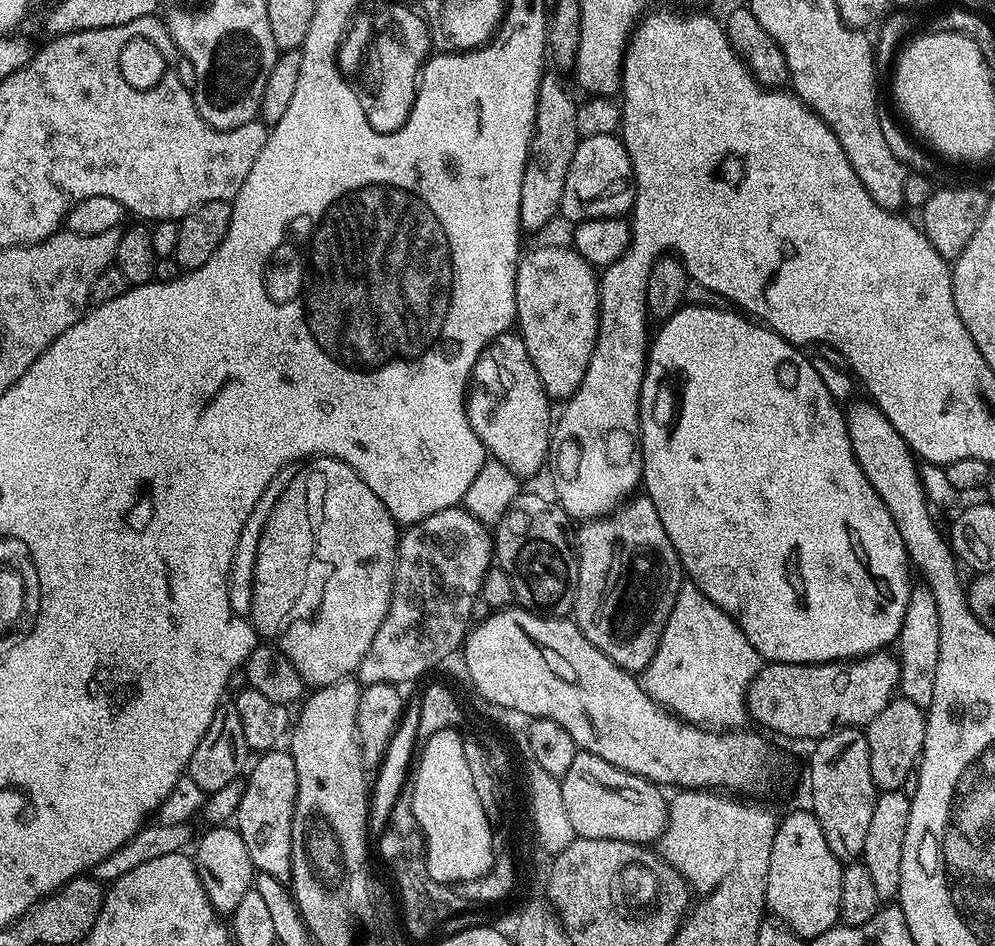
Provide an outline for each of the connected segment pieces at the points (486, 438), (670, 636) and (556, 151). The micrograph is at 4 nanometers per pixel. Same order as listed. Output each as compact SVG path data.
M536 392L534 398L520 398L520 412L516 408L516 402L512 398L512 404L508 400L508 414L504 410L504 400L500 400L498 408L500 416L490 416L488 420L468 420L478 434L478 438L484 443L485 453L489 457L502 462L502 466L509 468L517 478L532 476L544 464L544 459L550 456L550 420L548 424L548 404L550 398L544 392Z
M684 582L678 590L678 598L664 627L658 650L650 666L642 673L642 687L653 700L681 717L717 716L728 727L725 729L736 730L732 728L738 727L744 716L746 720L746 689L760 673L761 667L761 656L754 646L750 646L746 634L742 634L738 625L718 606L714 606L714 602L710 602L710 598L706 598L695 584Z
M541 75L536 121L532 127L532 145L528 147L528 161L520 178L520 227L525 233L540 232L552 219L560 216L562 190L566 190L566 170L570 158L582 139L578 123L578 104L556 76Z

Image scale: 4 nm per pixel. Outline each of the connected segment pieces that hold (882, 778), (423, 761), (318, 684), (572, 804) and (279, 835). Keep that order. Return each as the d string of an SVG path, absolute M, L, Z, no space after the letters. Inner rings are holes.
M894 698L886 706L886 710L882 710L882 714L878 714L867 724L870 774L880 792L901 791L905 787L903 784L907 782L908 775L910 780L924 750L927 721L925 709L909 700Z
M451 729L440 730L424 742L418 752L418 762L419 758L420 765L416 764L414 768L416 781L412 780L410 784L410 816L414 824L416 819L415 827L422 837L428 879L443 884L445 880L484 872L489 862L488 826L472 790L460 743L451 734Z
M333 456L309 459L278 498L258 542L250 623L261 641L267 642L272 637L272 632L286 616L292 598L302 588L302 568L312 560L316 536L316 560L322 560L316 564L322 564L320 568L352 568L358 576L354 578L356 582L348 586L348 604L340 600L340 614L348 614L348 618L320 618L321 624L316 621L312 626L294 628L292 640L286 640L284 658L298 670L305 685L313 689L328 688L349 679L362 662L366 650L370 650L370 642L374 642L374 634L378 634L378 626L382 626L392 601L398 525L386 506L382 506L378 494L362 482L349 464L335 460ZM318 512L324 522L320 534L316 526Z
M580 750L570 762L570 768L560 780L562 802L569 816L570 826L575 835L585 840L625 840L631 844L648 846L648 843L659 841L668 824L668 800L661 789L643 776L624 772L618 766L598 758L594 754Z
M280 751L267 752L257 759L260 761L257 762L248 785L243 785L234 827L240 833L242 842L246 842L246 850L253 865L271 866L275 875L284 878L287 877L288 863L292 860L292 820L294 824L297 819L296 771L291 755L287 751Z

